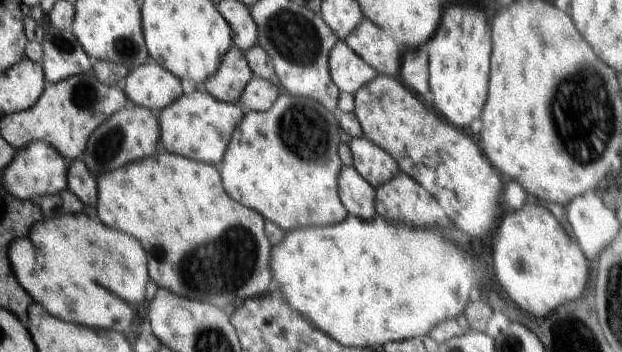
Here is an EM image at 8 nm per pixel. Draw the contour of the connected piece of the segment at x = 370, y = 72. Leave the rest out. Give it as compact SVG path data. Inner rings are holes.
M337 41L329 53L331 79L339 91L357 93L376 75L376 71L361 59L344 41Z

